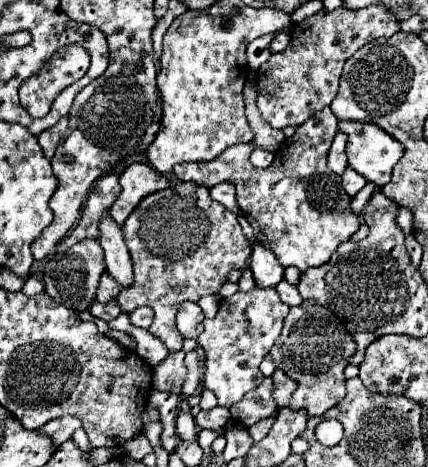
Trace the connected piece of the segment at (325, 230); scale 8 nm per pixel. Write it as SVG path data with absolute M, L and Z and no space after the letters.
M326 107L310 117L296 133L282 143L274 153L268 169L258 169L250 163L252 145L232 145L222 155L206 163L180 163L174 173L180 181L214 187L222 181L236 185L238 205L254 229L256 241L262 241L284 267L298 267L306 271L320 267L330 259L342 241L348 241L360 227L358 215L350 209L350 195L342 189L340 175L326 165L328 149L338 131L338 119Z

